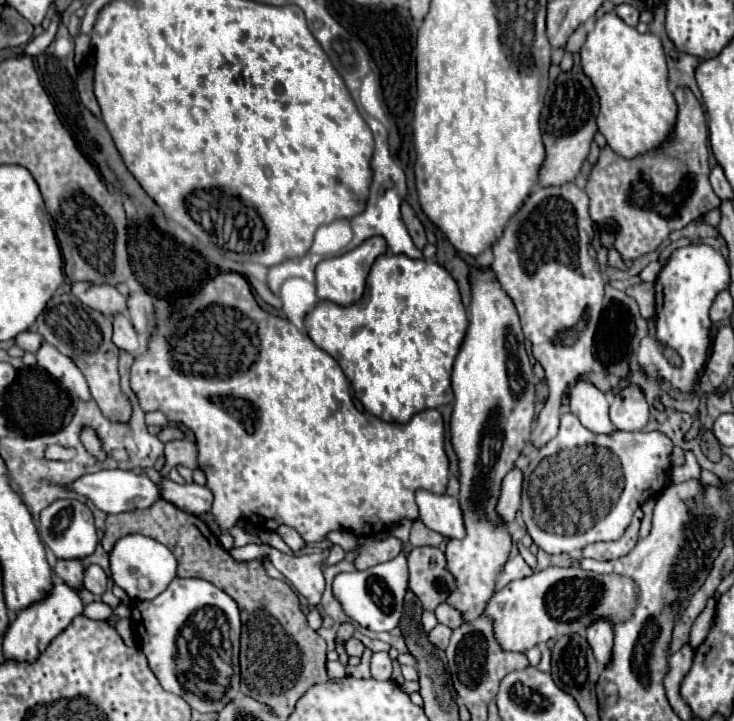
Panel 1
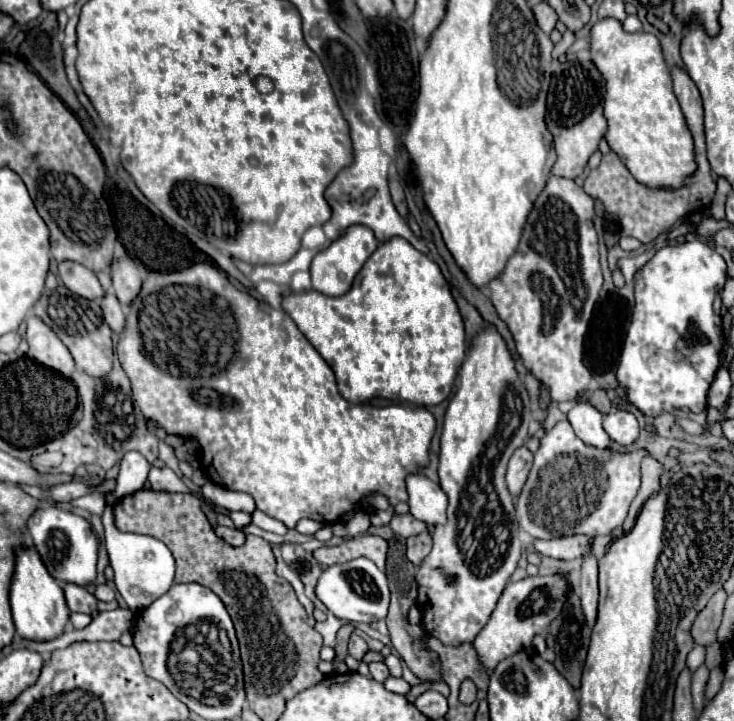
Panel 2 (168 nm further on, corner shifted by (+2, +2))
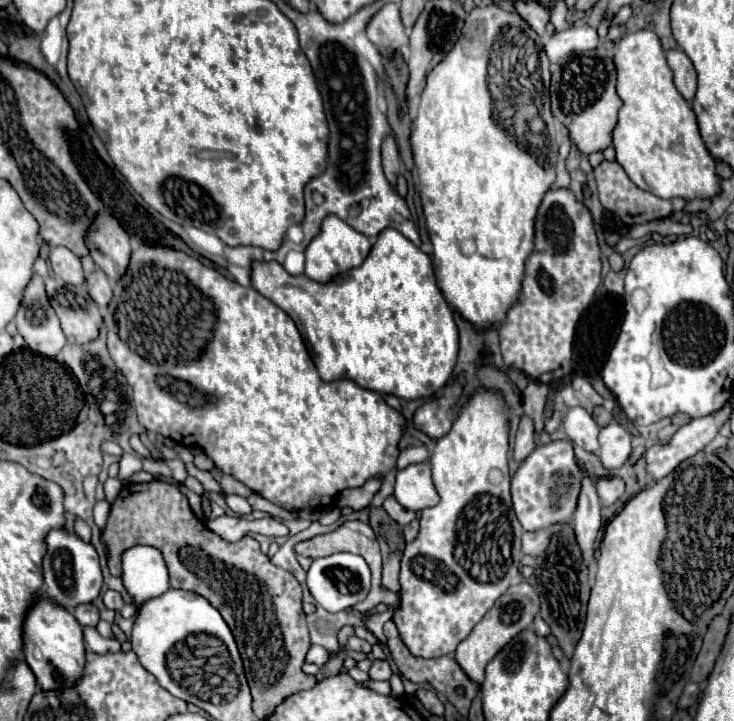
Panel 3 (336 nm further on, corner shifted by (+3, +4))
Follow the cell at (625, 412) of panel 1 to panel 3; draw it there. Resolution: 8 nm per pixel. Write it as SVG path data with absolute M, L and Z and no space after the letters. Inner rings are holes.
M612 421L608 427L604 427L600 431L600 463L606 469L618 469L626 463L628 455L630 455L630 441L632 435L618 425L616 421Z

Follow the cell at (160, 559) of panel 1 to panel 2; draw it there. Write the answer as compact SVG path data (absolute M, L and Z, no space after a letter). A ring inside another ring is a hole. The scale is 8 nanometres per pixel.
M105 507L105 513L101 519L105 527L105 547L109 553L109 565L115 571L115 587L131 611L141 611L149 603L153 603L157 597L167 593L169 587L173 585L175 559L171 551L167 549L167 545L161 543L159 539L149 535L119 531L115 527L115 517L111 507Z

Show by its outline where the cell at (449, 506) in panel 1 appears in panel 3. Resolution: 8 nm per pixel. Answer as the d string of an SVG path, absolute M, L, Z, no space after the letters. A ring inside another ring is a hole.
M414 463L414 465L408 465L406 469L400 469L396 473L394 497L402 507L410 511L422 511L426 507L436 505L440 497L430 477L430 465Z

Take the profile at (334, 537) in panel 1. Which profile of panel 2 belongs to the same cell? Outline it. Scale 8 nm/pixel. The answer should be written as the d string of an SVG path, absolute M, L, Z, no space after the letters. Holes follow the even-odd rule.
M301 519L301 521L297 523L297 527L295 527L295 529L297 529L299 533L303 533L303 535L309 535L309 537L311 537L311 535L315 535L321 527L323 527L323 525L321 525L319 521L313 521L313 519Z

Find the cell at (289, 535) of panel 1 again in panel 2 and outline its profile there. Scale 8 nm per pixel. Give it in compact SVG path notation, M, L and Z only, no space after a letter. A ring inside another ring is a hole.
M255 509L255 511L253 511L253 525L261 527L261 529L265 529L265 531L277 533L277 535L285 535L285 533L289 531L289 529L285 527L285 523L281 523L281 521L277 521L277 519L269 517L269 515L265 515L265 513L263 513L263 511L259 511L259 509Z

